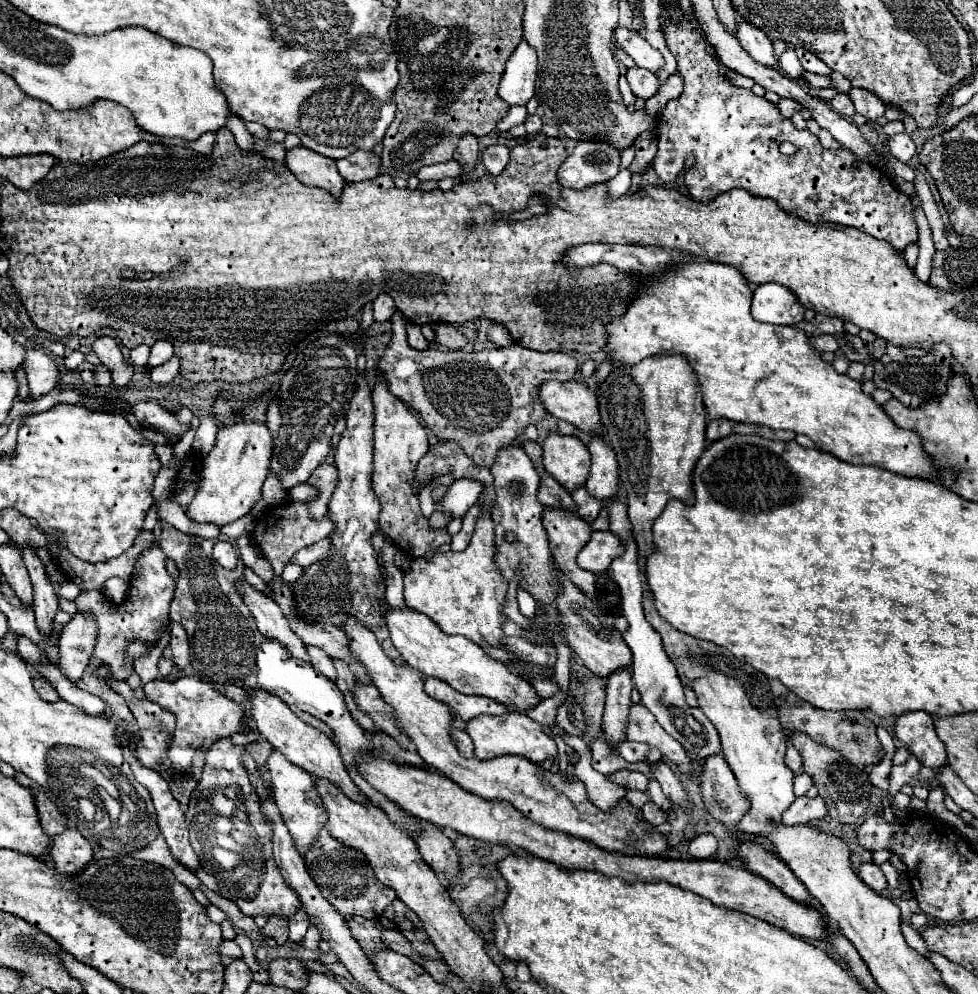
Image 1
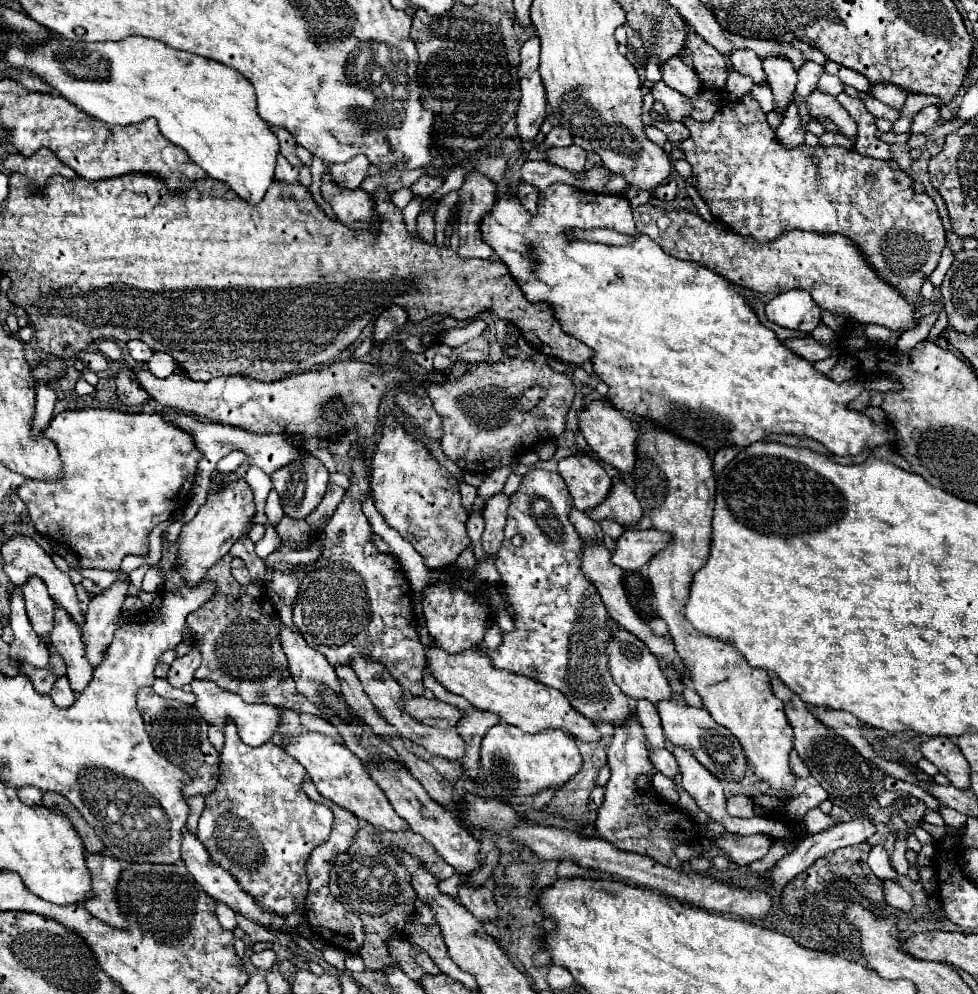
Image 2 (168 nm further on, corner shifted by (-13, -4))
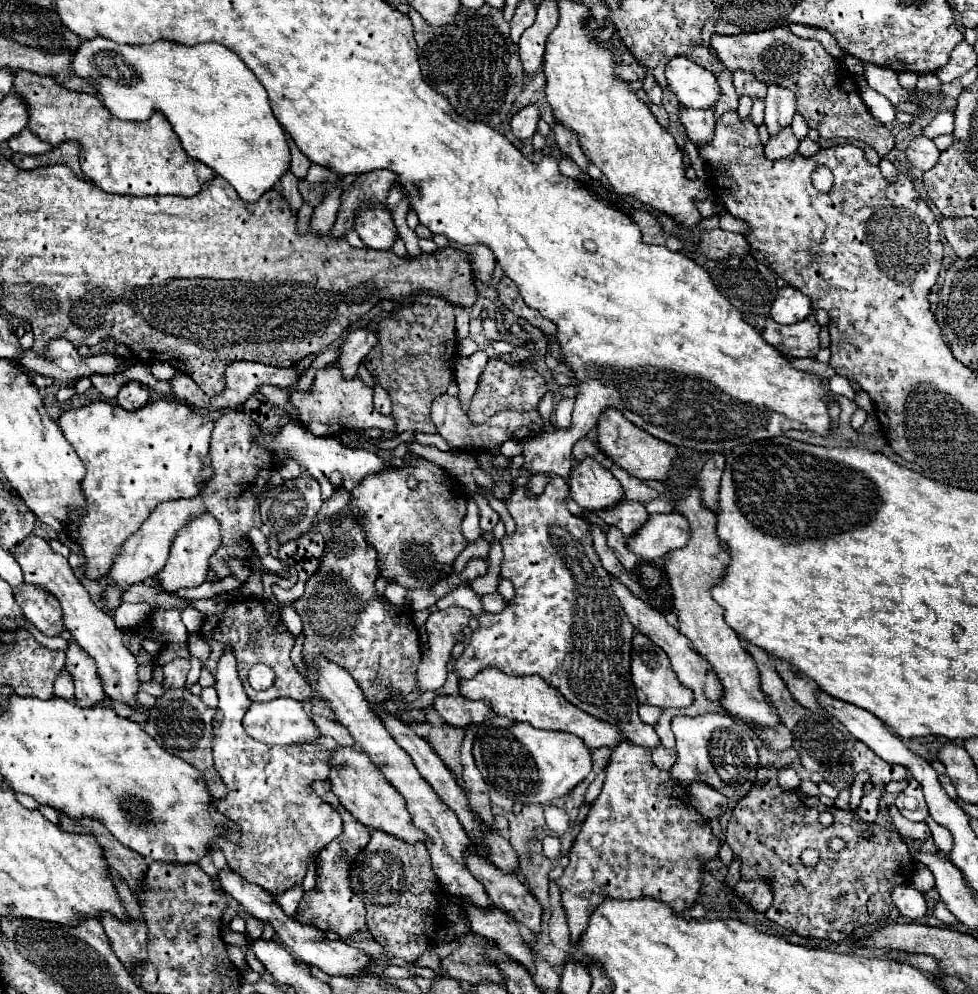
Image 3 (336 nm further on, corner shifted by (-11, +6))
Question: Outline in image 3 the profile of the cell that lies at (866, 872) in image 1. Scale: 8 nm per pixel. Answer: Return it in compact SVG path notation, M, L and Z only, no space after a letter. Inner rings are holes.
M896 884L892 890L892 902L900 910L900 914L916 920L922 918L928 910L924 894L920 894L914 886L910 884Z

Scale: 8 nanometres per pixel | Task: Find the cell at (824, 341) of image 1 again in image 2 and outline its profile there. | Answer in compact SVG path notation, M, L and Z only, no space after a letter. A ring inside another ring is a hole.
M804 336L804 338L790 338L790 340L784 340L784 346L794 352L796 356L808 360L808 362L818 362L818 360L824 360L832 354L830 348L818 344L812 336Z

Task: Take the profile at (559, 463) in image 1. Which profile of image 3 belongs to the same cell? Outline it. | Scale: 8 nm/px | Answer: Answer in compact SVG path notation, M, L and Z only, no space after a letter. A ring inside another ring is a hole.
M590 456L572 468L568 486L572 500L586 510L614 506L614 502L620 502L624 496L624 490L612 472Z

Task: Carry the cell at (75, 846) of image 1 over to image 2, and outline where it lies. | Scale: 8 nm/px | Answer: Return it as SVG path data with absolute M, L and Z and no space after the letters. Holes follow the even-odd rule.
M88 854L86 866L92 874L96 896L86 900L84 908L112 928L128 928L126 916L120 912L120 906L116 906L116 880L120 880L122 862L106 854Z

